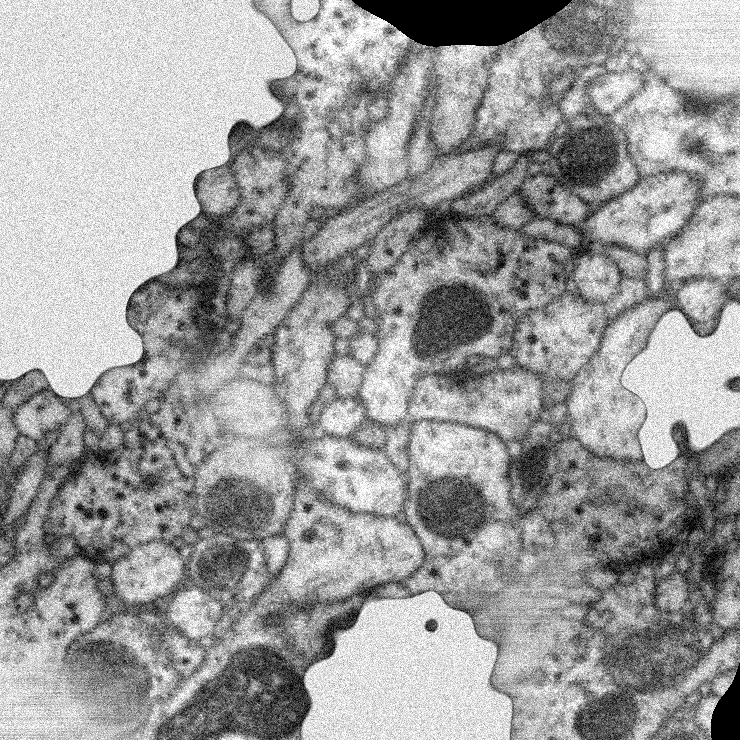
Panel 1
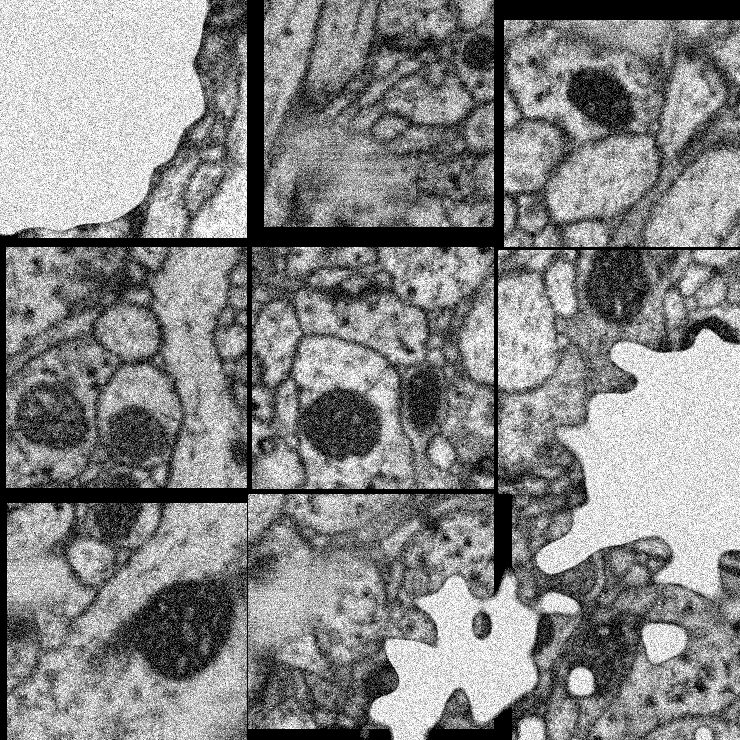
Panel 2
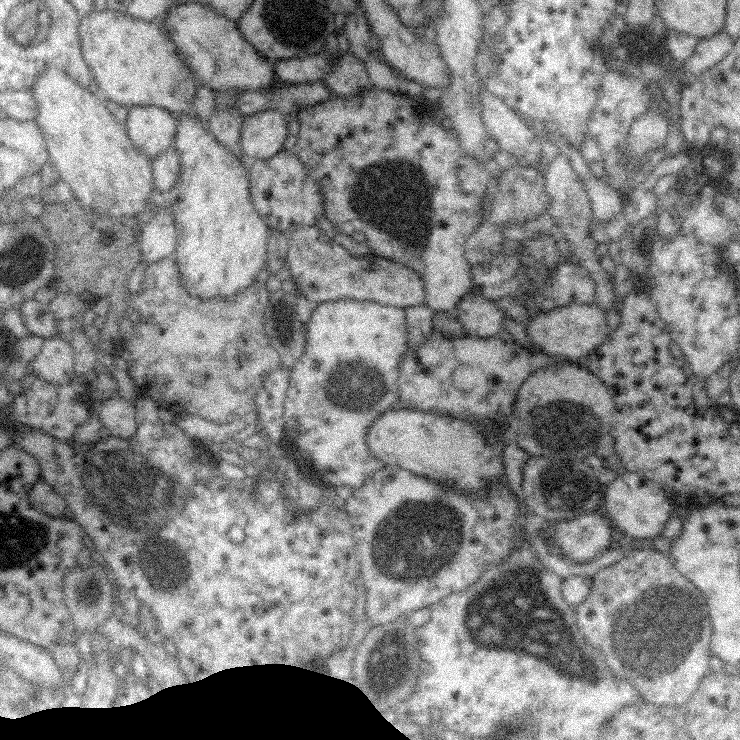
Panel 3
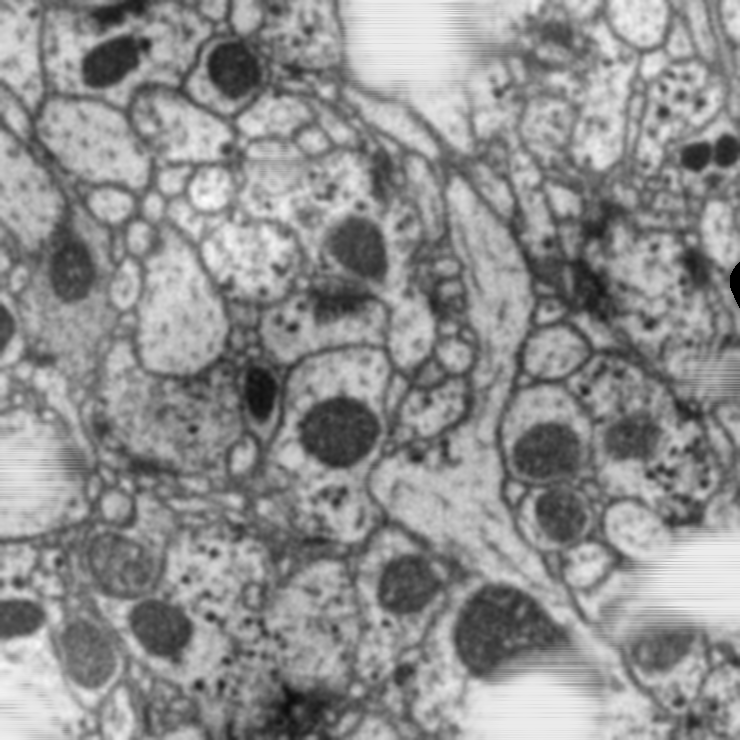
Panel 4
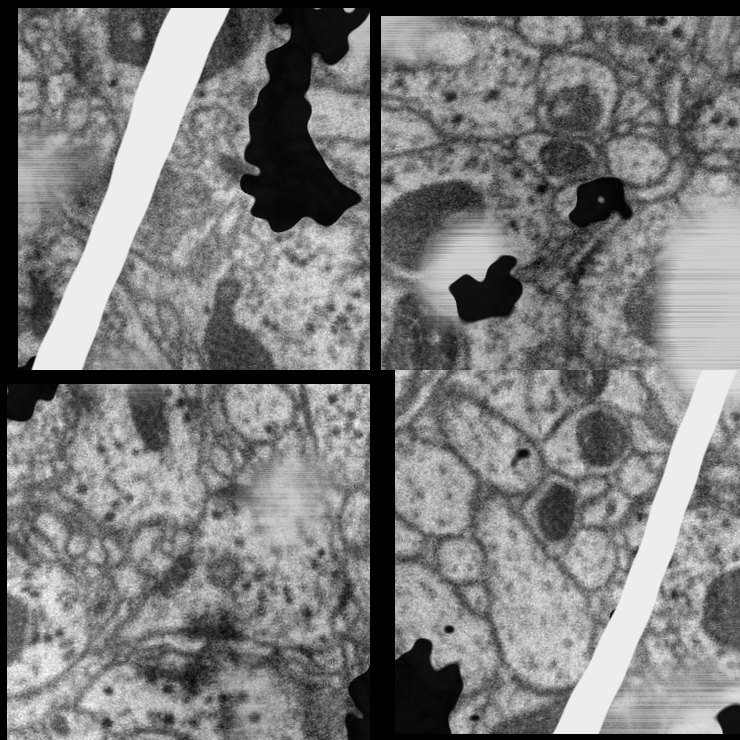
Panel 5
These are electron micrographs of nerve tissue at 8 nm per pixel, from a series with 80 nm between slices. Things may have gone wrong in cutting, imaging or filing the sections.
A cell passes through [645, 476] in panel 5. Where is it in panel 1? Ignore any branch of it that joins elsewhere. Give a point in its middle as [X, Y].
[513, 212]

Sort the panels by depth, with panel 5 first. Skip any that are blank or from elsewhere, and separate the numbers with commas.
5, 3, 1, 4, 2

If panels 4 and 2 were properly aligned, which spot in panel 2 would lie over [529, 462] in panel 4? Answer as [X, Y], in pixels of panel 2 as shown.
[155, 444]

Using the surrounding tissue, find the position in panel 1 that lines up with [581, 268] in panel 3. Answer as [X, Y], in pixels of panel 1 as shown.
[258, 345]

